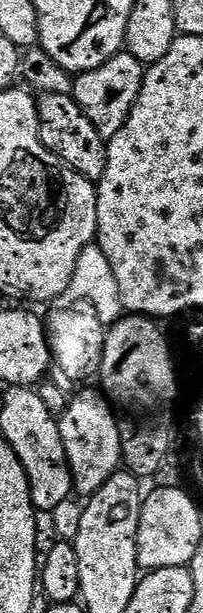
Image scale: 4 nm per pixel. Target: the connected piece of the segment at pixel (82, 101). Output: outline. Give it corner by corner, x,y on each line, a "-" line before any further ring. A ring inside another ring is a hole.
121,51
111,57
102,67
94,71
86,71
75,78
70,88
70,96
76,100
78,107
94,123
94,131
105,139
110,139
122,131
134,103
138,99
138,91
142,91
146,67
134,54

